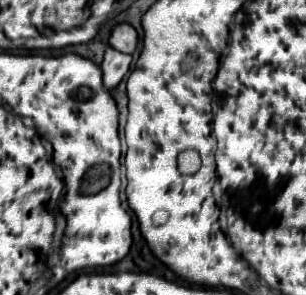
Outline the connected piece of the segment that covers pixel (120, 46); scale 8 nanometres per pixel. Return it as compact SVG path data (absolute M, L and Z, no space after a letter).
M119 23L109 37L109 47L113 47L115 51L121 53L133 53L137 47L137 33L129 23Z

